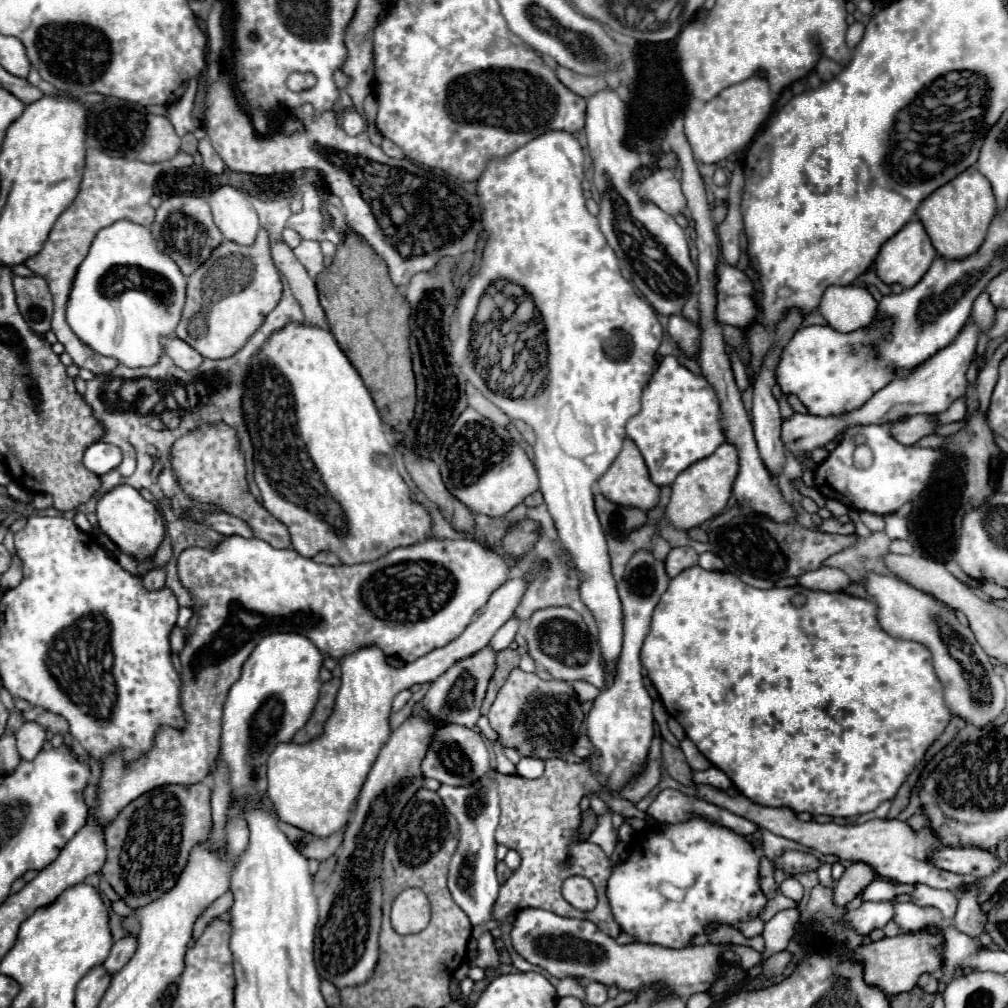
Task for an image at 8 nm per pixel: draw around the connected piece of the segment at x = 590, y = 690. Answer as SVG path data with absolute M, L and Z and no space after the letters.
M574 682L574 690L576 690L576 694L578 694L578 700L580 700L580 702L594 700L594 698L600 694L600 690L598 690L596 686L590 686L588 682Z

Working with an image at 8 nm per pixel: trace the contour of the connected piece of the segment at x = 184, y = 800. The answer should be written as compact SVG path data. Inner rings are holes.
M198 782L194 786L182 786L182 784L166 784L160 788L154 788L142 796L138 796L134 802L130 802L118 818L106 826L106 848L108 858L102 868L104 878L108 884L122 896L122 900L130 908L140 908L156 898L160 898L166 890L170 890L186 866L186 858L194 844L204 842L208 838L208 832L212 828L210 818L210 784Z

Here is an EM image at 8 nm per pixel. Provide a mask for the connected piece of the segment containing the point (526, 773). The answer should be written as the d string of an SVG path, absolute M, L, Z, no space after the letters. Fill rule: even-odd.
M522 758L516 768L524 778L540 778L544 774L544 762L538 758Z

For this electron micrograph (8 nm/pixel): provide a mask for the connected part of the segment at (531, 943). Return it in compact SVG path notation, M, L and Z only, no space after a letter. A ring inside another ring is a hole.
M542 908L520 910L510 932L514 950L528 962L542 966L556 978L582 978L602 982L606 986L618 984L620 990L638 992L642 986L660 982L664 994L674 994L682 1000L696 992L708 992L712 982L718 976L718 956L724 956L726 962L740 962L744 970L754 968L762 954L750 946L684 946L684 948L666 948L658 944L618 944L614 938L598 930L590 920L562 918L554 912Z

